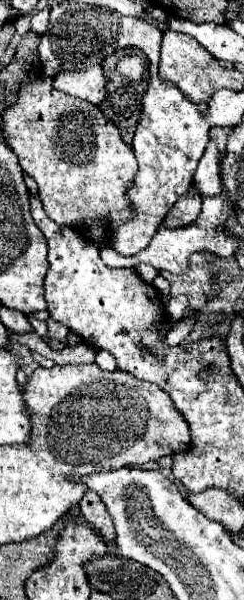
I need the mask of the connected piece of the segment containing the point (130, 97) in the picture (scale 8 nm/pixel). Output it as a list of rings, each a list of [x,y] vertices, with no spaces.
[[[133,47],[117,49],[115,53],[107,55],[103,61],[103,73],[107,79],[107,97],[99,105],[107,119],[111,119],[127,145],[131,145],[139,115],[141,115],[141,97],[147,89],[147,77],[141,81],[127,81],[119,71],[117,63],[125,55],[135,55],[137,51]]]

